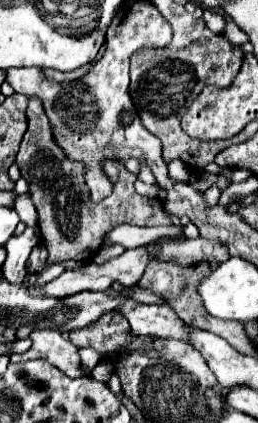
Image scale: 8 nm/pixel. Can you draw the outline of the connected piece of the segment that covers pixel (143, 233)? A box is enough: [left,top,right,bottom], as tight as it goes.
[103,225,183,247]

